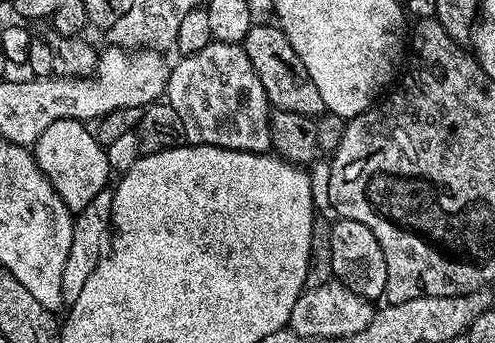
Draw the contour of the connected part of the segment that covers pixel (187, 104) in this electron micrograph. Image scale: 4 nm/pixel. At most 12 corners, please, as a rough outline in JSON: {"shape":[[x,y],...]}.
{"shape":[[245,46],[170,69],[185,142],[266,153],[271,105]]}

